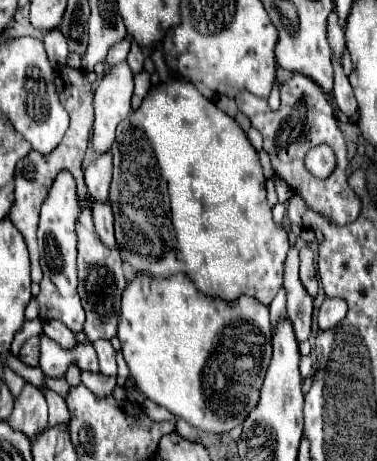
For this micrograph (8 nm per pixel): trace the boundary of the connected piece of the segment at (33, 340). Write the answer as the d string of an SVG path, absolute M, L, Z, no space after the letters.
M30 337L30 339L26 339L26 343L24 343L22 349L20 349L20 361L24 361L28 367L36 367L36 365L38 365L38 357L40 357L38 339L40 339L40 337Z

